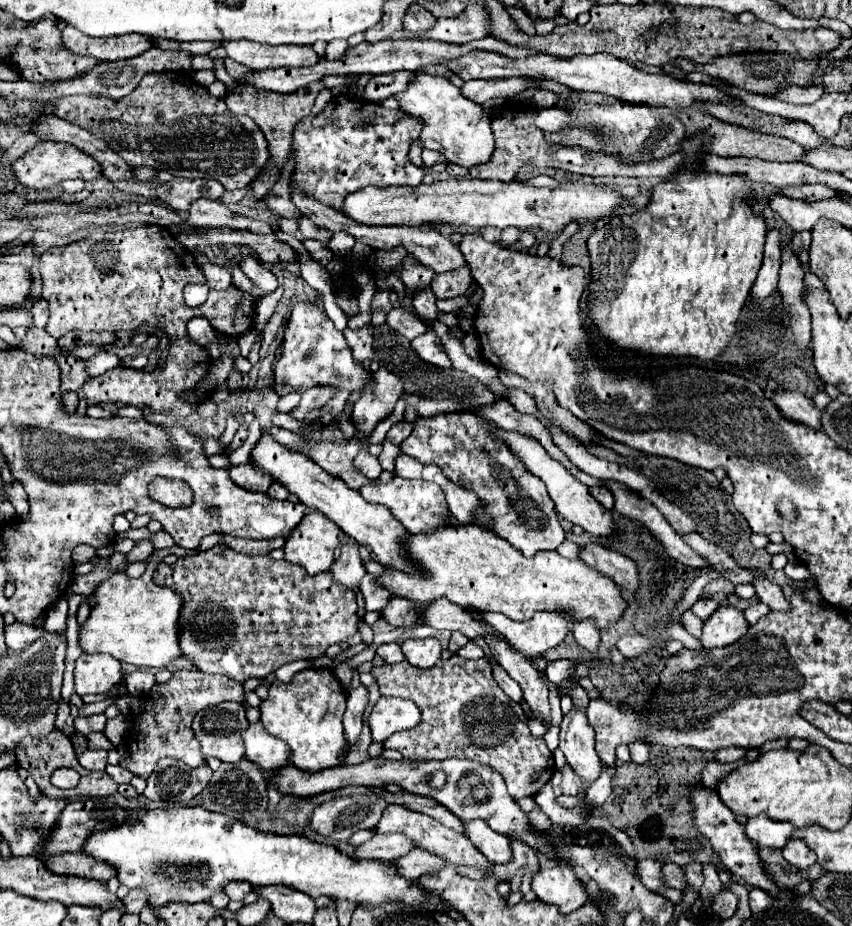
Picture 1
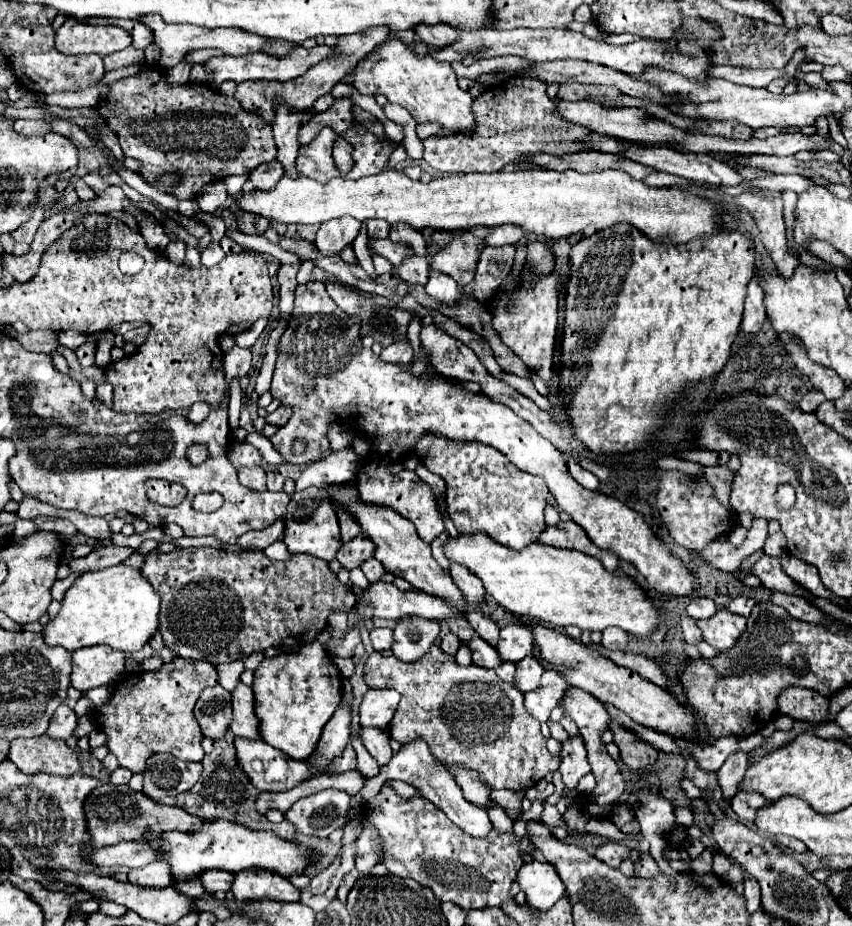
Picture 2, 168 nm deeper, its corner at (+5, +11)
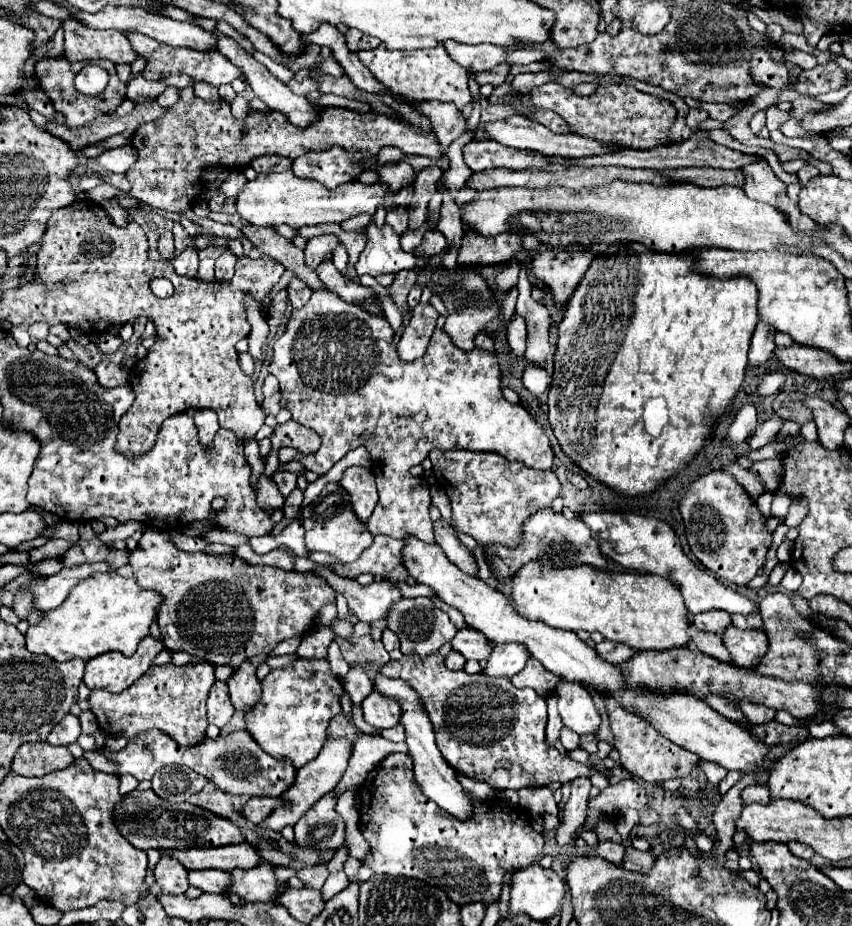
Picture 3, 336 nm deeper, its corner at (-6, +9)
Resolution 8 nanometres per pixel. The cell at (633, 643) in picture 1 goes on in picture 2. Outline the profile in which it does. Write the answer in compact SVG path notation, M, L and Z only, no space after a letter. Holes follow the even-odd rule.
M607 627L603 631L603 641L601 641L607 649L615 649L615 651L623 651L627 645L627 633L619 627Z

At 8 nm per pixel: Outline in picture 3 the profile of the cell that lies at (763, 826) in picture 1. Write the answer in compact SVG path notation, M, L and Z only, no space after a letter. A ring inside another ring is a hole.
M756 783L756 785L748 785L742 789L742 801L744 803L760 803L766 805L770 803L770 791L764 783Z

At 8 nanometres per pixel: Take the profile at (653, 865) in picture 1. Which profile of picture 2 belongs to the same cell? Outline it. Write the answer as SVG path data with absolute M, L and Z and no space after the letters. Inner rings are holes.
M607 843L607 845L601 845L601 847L597 849L595 857L601 859L603 863L607 863L607 865L613 867L613 869L619 869L621 861L623 861L625 857L633 857L633 855L631 855L631 849L625 847L625 845L621 845L621 843Z

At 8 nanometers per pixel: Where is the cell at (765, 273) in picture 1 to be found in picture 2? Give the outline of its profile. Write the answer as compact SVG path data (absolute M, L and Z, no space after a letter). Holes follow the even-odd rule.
M759 273L753 275L753 279L747 285L747 297L745 297L745 313L743 313L743 323L741 329L745 333L757 333L761 323L765 321L767 313L763 307L763 289L759 289Z

